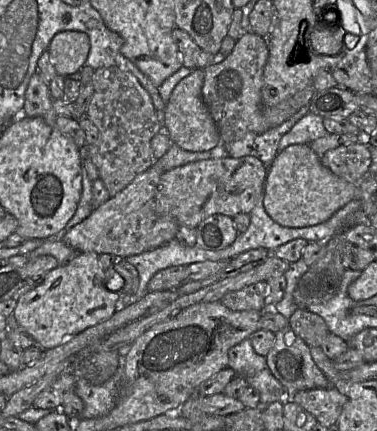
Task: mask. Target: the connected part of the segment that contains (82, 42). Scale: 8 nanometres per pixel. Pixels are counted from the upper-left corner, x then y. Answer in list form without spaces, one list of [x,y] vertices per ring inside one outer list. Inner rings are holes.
[[[64,30],[58,32],[48,47],[49,57],[57,75],[64,78],[86,65],[90,39],[84,32]]]

